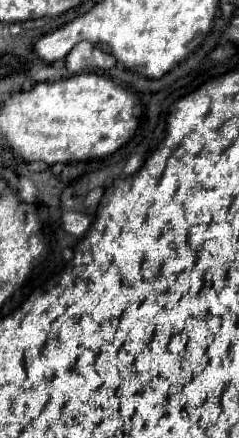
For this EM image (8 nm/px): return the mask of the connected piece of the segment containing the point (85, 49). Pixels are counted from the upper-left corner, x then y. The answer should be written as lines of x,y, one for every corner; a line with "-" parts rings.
81,41
67,55
65,65
67,65
69,73
75,75
85,69
109,69
115,65
115,57
111,57
111,53
107,53
99,47
93,47
89,41

